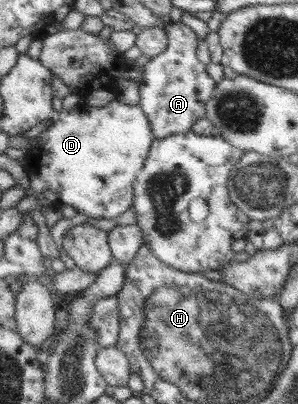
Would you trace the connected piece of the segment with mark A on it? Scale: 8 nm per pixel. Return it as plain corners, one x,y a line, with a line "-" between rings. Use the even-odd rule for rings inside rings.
176,20
163,27
163,31
167,38
165,49
146,62
137,81
138,106
145,114
151,136
155,139
191,131
193,122
203,119
204,104
209,101
216,84
195,56
198,41
195,33

